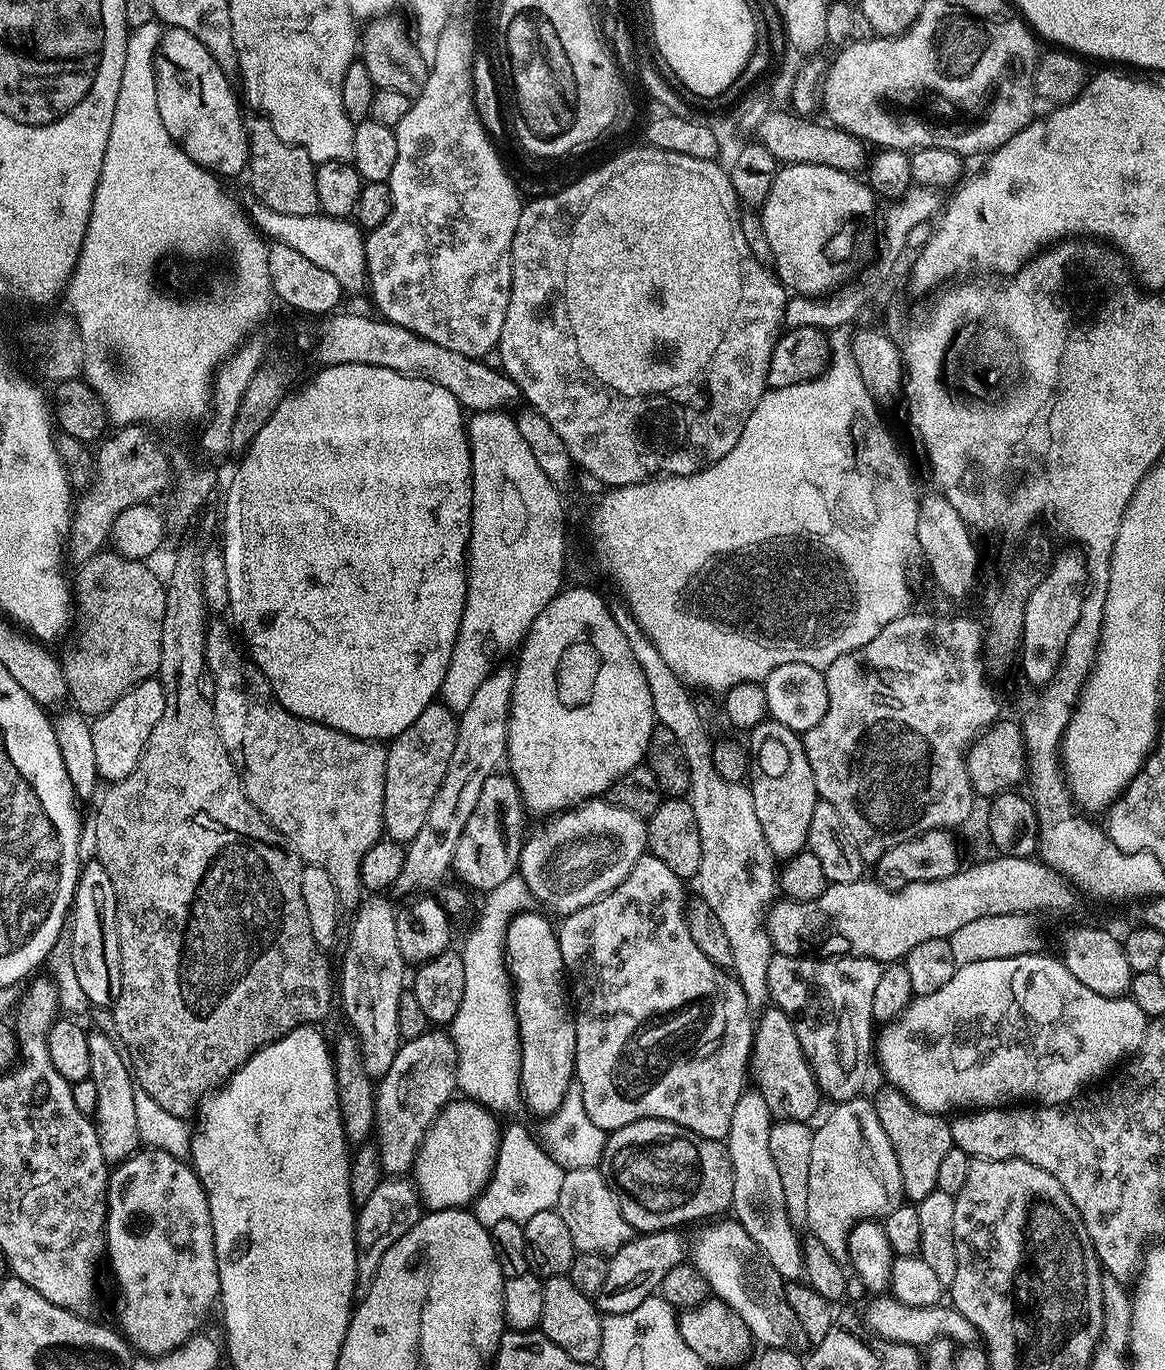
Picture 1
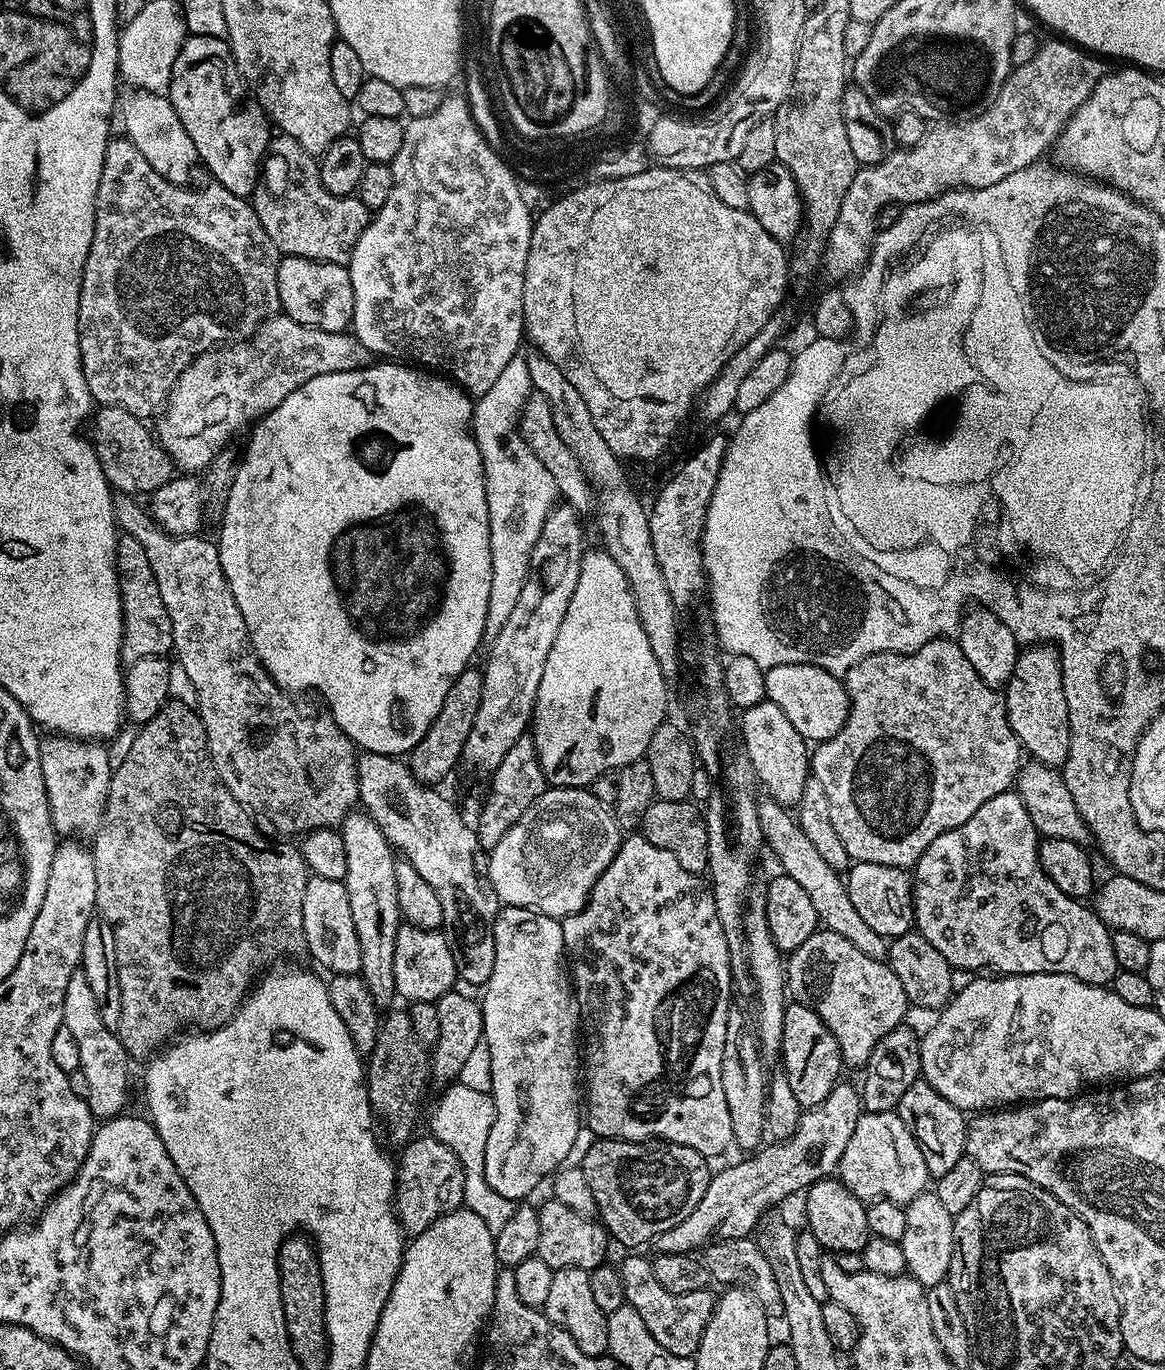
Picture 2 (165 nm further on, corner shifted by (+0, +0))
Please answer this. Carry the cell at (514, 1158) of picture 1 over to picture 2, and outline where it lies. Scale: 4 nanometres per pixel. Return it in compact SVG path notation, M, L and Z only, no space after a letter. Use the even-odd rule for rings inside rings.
M459 1082L447 1085L441 1092L443 1093L430 1116L429 1131L452 1150L461 1162L465 1176L463 1205L477 1214L478 1218L481 1218L482 1222L489 1227L490 1232L496 1235L503 1226L506 1226L517 1205L515 1201L502 1197L500 1192L491 1190L484 1178L486 1141L489 1137L487 1130L491 1128L493 1119L496 1117L493 1097L491 1093L480 1093Z

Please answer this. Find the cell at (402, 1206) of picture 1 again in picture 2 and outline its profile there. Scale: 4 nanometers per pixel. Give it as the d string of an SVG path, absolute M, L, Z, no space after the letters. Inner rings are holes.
M431 1134L410 1140L401 1149L399 1156L396 1162L393 1211L401 1223L401 1228L407 1235L413 1236L428 1229L446 1213L463 1205L465 1176L456 1154Z

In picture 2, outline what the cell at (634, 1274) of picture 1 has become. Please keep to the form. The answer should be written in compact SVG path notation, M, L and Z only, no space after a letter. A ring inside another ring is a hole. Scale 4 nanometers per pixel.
M837 1083L836 1088L830 1090L827 1098L818 1106L801 1111L800 1121L792 1136L765 1143L756 1154L760 1156L754 1157L753 1160L740 1160L737 1164L722 1169L721 1172L713 1171L706 1186L706 1194L702 1194L702 1202L698 1202L694 1214L682 1218L678 1226L662 1233L655 1241L655 1251L666 1254L683 1252L692 1254L705 1248L707 1244L713 1244L715 1240L751 1237L757 1231L758 1223L764 1214L762 1212L766 1211L771 1204L780 1204L787 1196L800 1191L803 1193L819 1180L829 1179L839 1169L842 1150L846 1150L846 1142L850 1142L850 1134L854 1134L854 1126L858 1124L858 1118L862 1114L857 1085L844 1083Z

